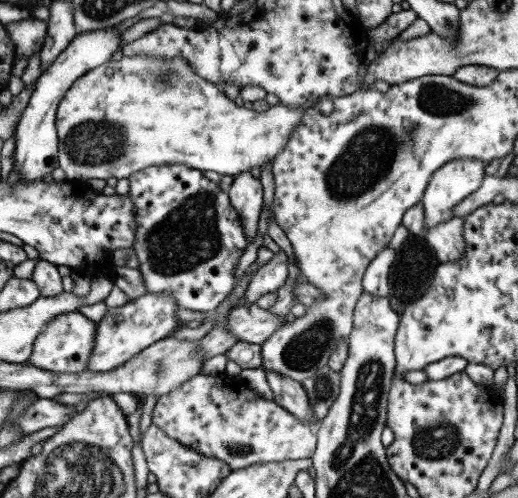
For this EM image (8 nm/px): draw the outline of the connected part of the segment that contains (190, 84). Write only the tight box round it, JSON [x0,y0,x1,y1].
[55,56,305,181]

